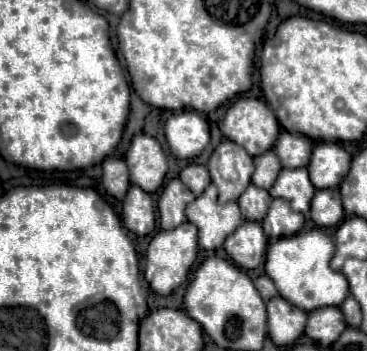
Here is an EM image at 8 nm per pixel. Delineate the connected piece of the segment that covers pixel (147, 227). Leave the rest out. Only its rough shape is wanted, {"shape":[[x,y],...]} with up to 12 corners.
{"shape":[[130,186],[122,218],[130,232],[150,234],[156,220],[150,194]]}

